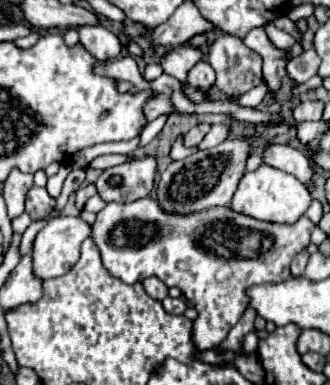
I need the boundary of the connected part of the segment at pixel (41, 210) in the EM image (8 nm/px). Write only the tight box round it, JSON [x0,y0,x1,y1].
[26,186,56,222]

